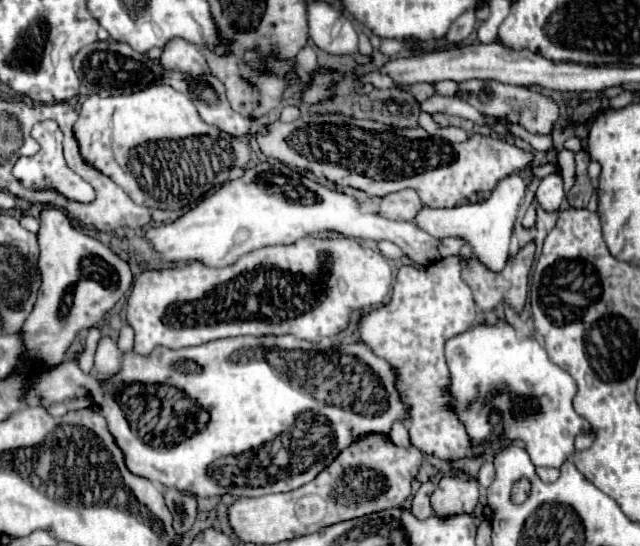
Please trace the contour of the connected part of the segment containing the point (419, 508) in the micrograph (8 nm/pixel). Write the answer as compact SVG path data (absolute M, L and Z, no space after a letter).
M424 482L412 500L412 514L420 520L430 516L430 488L436 488L432 482Z

